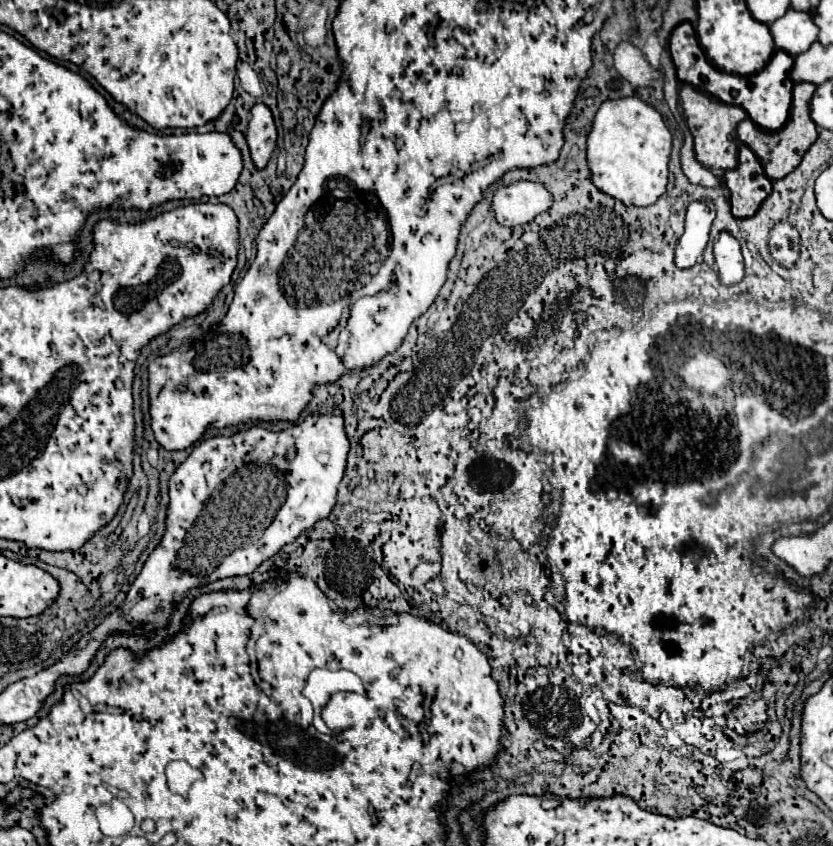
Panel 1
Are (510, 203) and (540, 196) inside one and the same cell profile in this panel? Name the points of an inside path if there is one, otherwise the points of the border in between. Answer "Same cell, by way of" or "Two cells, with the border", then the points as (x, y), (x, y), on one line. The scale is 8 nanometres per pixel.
Same cell, by way of (525, 202)

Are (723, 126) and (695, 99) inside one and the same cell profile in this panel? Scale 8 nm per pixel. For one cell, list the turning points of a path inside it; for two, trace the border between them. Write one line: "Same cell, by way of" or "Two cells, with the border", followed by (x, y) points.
Same cell, by way of (714, 110)

